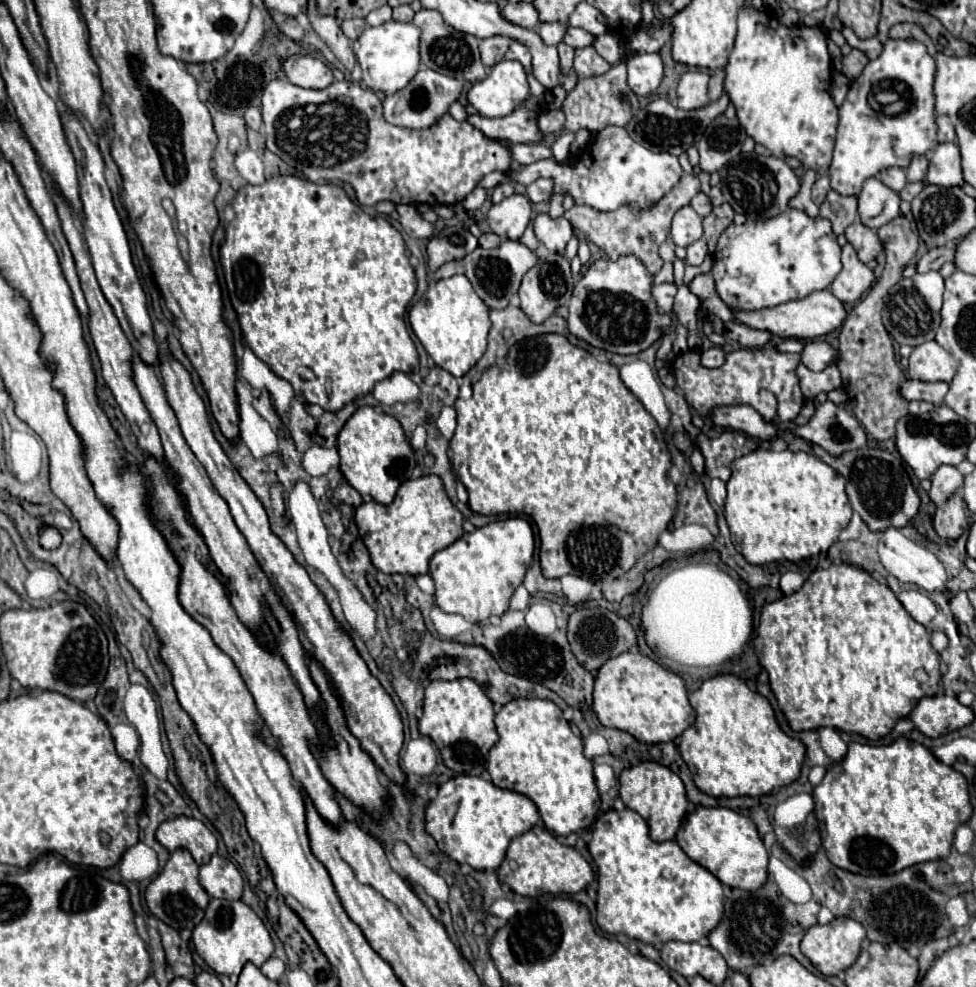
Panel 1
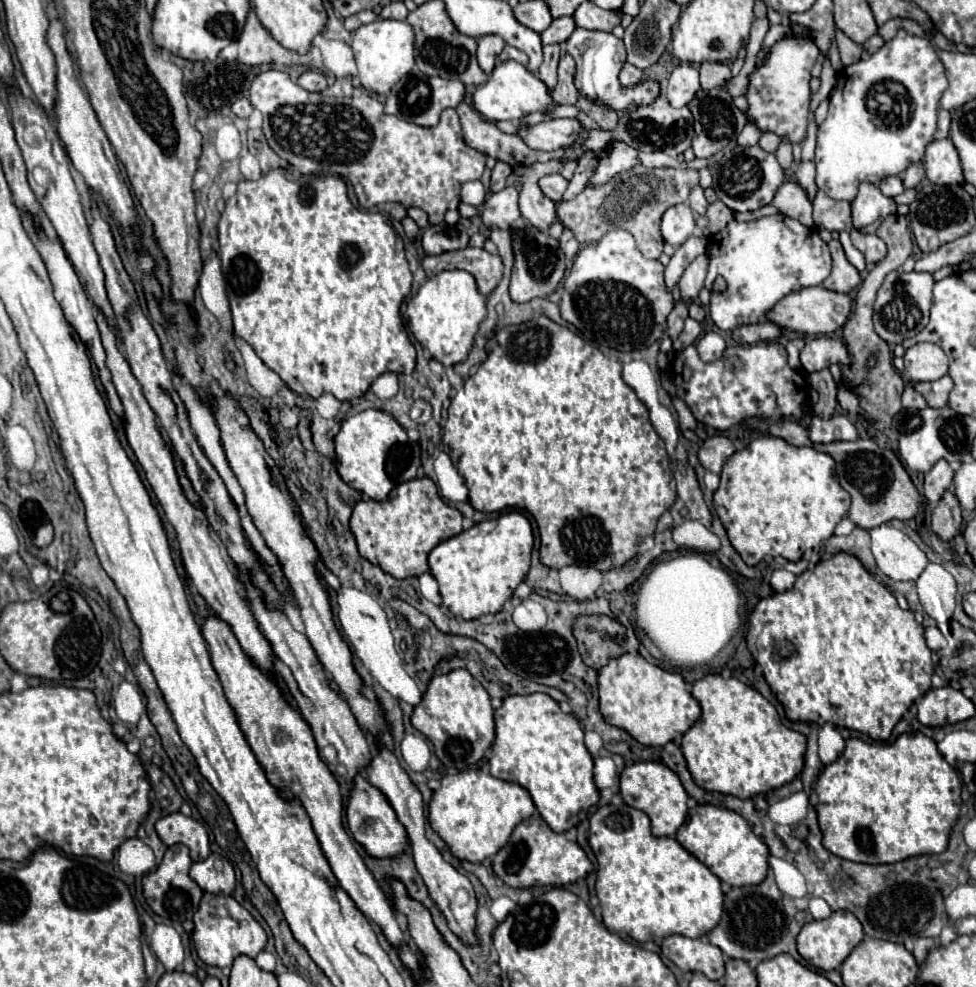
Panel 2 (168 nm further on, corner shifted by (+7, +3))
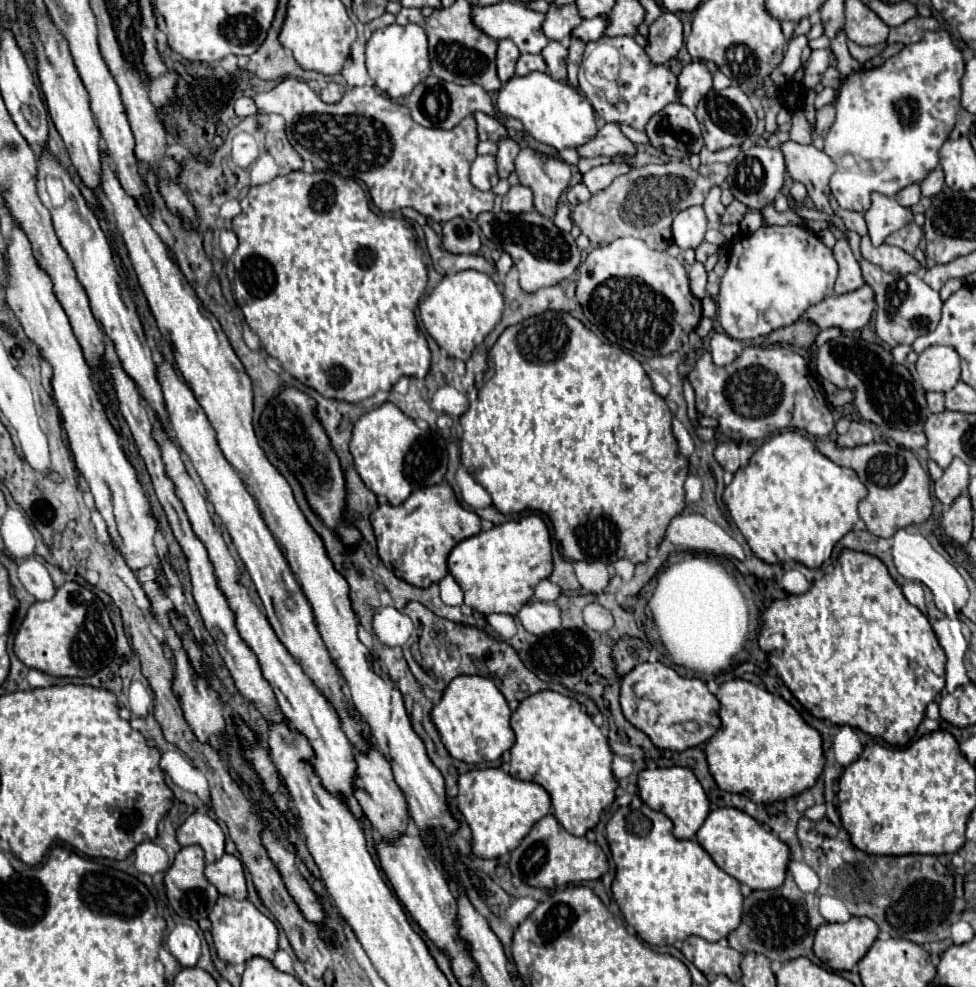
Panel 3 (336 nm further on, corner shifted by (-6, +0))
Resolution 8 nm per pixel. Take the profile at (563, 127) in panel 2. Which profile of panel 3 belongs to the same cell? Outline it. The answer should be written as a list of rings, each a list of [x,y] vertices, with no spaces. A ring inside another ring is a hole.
[[[606,123],[600,127],[600,135],[596,135],[592,143],[578,147],[578,153],[580,157],[634,157],[636,145],[620,131],[616,123]]]

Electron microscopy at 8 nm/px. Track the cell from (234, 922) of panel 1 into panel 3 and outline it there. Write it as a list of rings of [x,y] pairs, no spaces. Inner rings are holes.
[[[220,895],[214,909],[210,911],[210,921],[216,953],[230,965],[246,963],[252,957],[274,959],[274,953],[278,949],[278,929],[274,921],[268,919],[264,913],[260,913],[248,899],[236,901],[228,895]]]

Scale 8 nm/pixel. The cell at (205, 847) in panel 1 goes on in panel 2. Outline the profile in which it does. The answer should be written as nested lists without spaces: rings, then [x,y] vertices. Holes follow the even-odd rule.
[[[181,812],[169,814],[161,820],[157,820],[155,830],[163,844],[173,846],[173,844],[185,844],[191,852],[193,862],[205,860],[211,850],[209,850],[209,834],[207,830],[193,818],[183,816]]]

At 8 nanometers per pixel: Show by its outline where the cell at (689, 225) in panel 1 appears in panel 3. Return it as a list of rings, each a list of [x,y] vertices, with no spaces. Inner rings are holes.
[[[688,207],[674,217],[672,239],[680,249],[696,249],[704,241],[706,215],[702,207]]]

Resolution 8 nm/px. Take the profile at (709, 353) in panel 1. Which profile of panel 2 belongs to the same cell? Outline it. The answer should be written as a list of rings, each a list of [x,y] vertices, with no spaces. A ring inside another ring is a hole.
[[[707,332],[697,340],[697,350],[699,350],[699,358],[703,362],[717,360],[725,352],[725,340],[715,332]]]

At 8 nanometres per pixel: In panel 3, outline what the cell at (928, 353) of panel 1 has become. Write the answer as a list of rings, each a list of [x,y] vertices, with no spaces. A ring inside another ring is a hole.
[[[930,345],[918,355],[916,371],[924,391],[948,393],[960,381],[960,357],[952,347]]]

